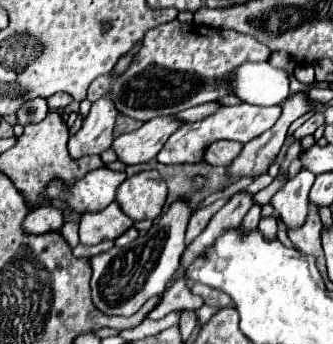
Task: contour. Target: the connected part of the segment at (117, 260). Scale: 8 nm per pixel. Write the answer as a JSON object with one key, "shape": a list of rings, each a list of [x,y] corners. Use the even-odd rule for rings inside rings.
{"shape":[[[176,201],[168,213],[160,217],[156,225],[136,241],[126,247],[114,247],[114,251],[106,251],[106,255],[98,255],[90,259],[92,269],[92,301],[106,315],[134,315],[150,297],[162,295],[166,283],[174,275],[174,269],[180,265],[180,257],[184,253],[184,231],[190,219],[190,209],[184,201]]]}

